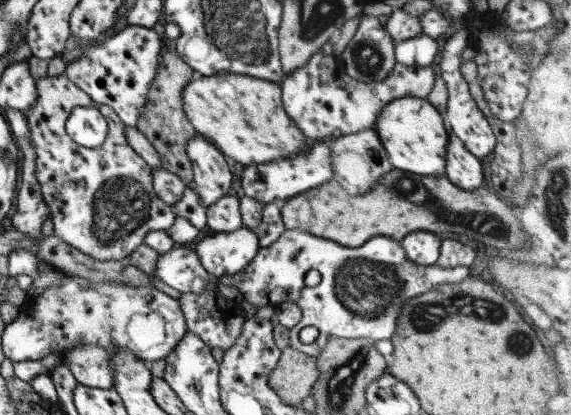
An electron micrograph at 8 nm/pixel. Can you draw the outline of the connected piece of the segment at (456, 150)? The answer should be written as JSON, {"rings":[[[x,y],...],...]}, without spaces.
{"rings":[[[449,132],[445,148],[445,177],[462,190],[475,190],[482,184],[485,161],[468,152],[457,136]]]}

